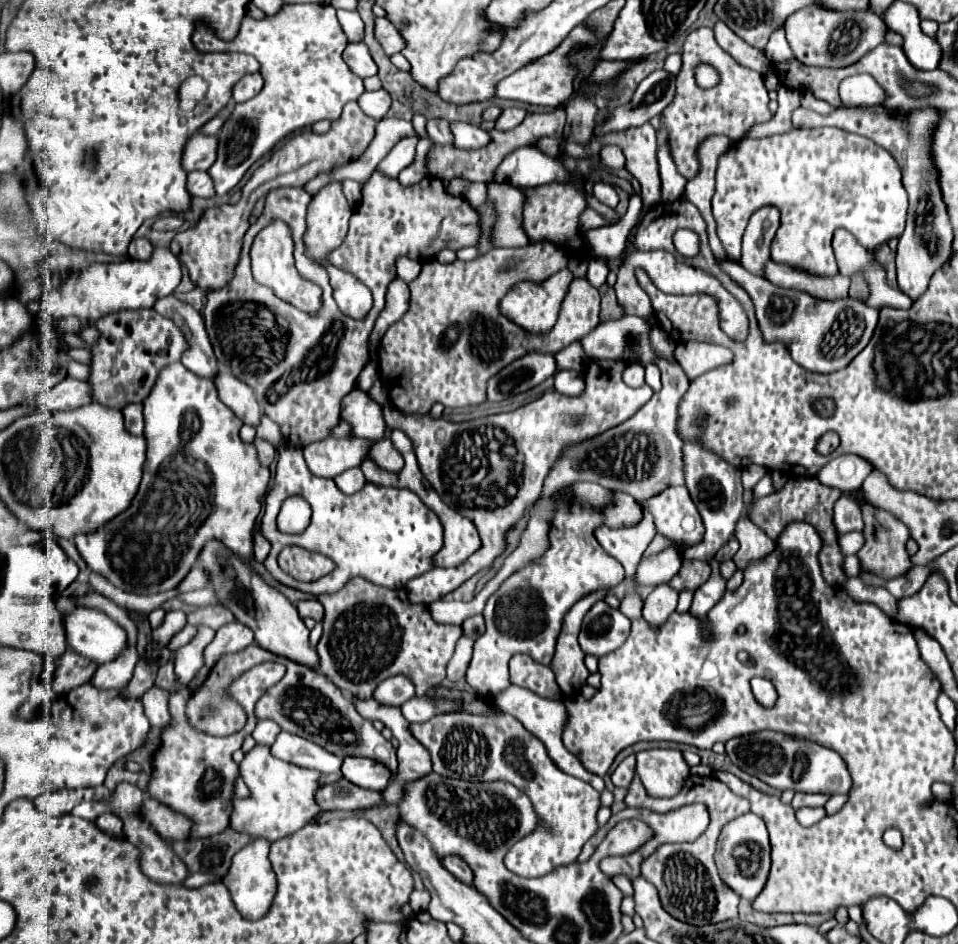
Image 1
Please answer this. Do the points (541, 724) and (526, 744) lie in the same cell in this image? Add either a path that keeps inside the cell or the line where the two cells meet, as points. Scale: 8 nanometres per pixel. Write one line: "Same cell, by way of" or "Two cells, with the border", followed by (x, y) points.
Two cells, with the border (513, 716), (520, 720), (521, 724), (535, 738), (538, 738), (538, 741), (542, 742), (542, 745), (547, 749), (549, 758), (551, 758)

